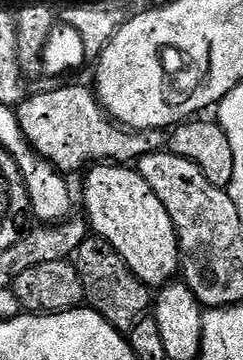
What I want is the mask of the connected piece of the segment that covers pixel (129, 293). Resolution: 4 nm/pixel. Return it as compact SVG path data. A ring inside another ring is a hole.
M87 237L78 247L72 262L80 273L80 281L84 285L86 303L91 311L100 313L104 321L112 324L117 331L128 333L136 325L136 321L147 318L152 307L152 291L136 273L116 253L116 249L108 240L101 237Z

